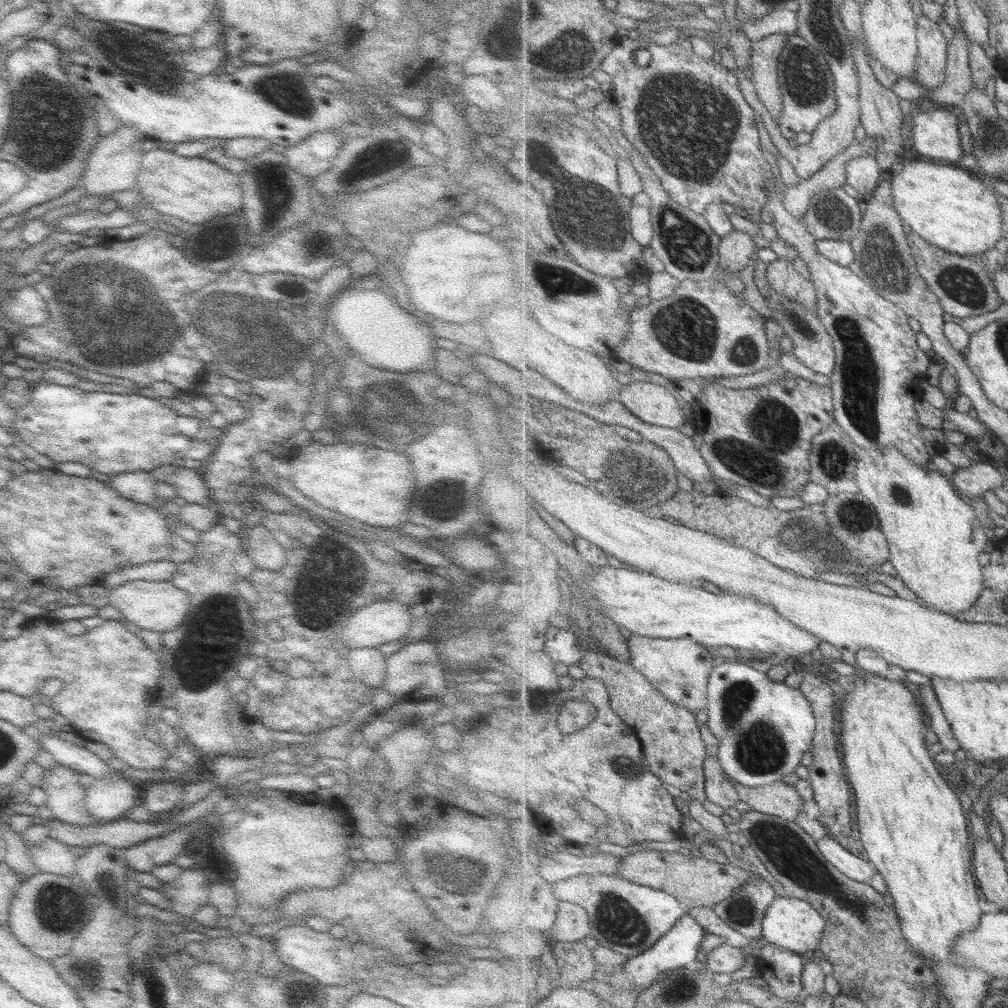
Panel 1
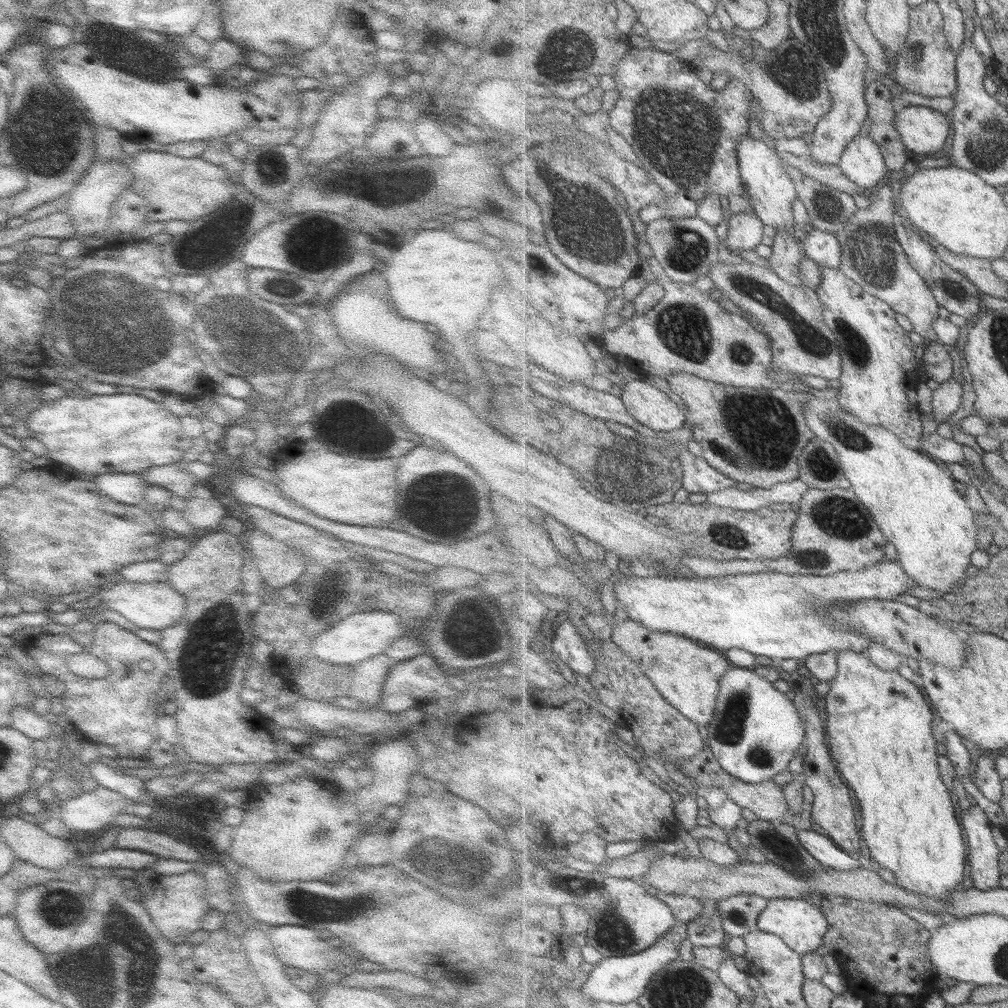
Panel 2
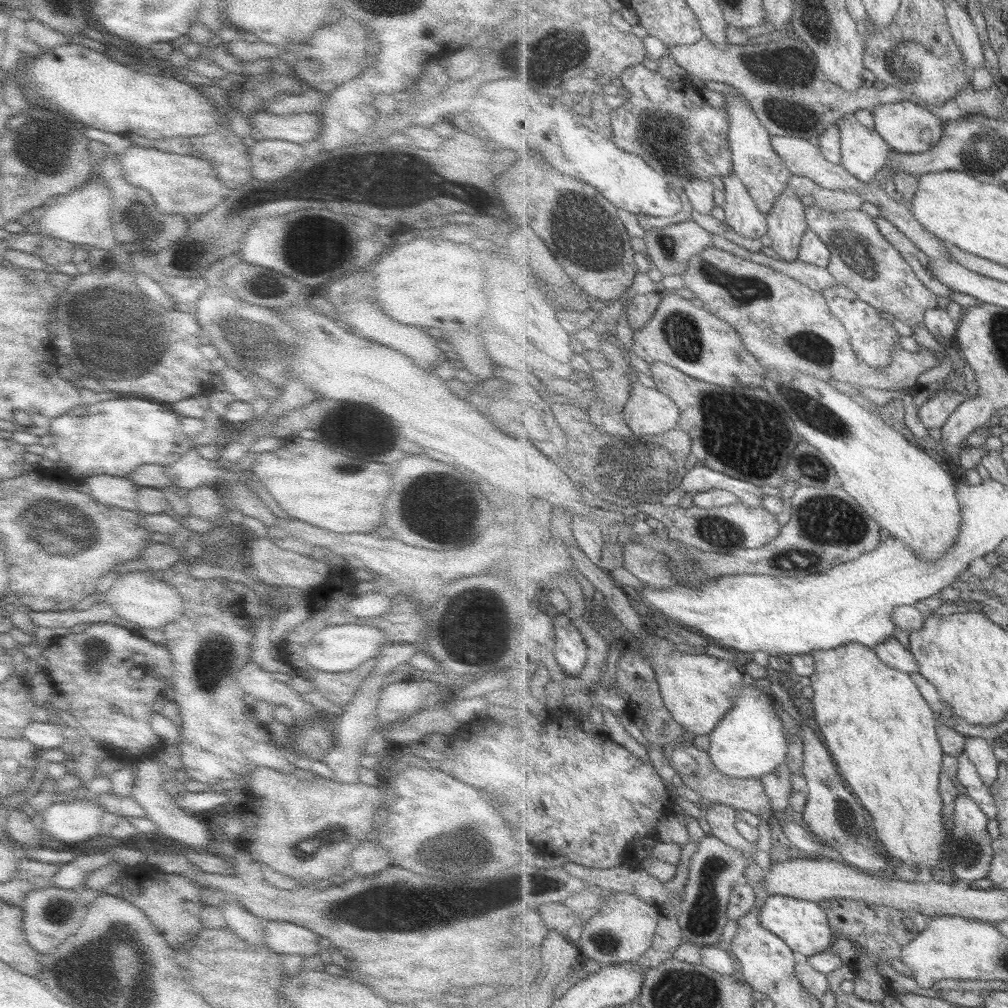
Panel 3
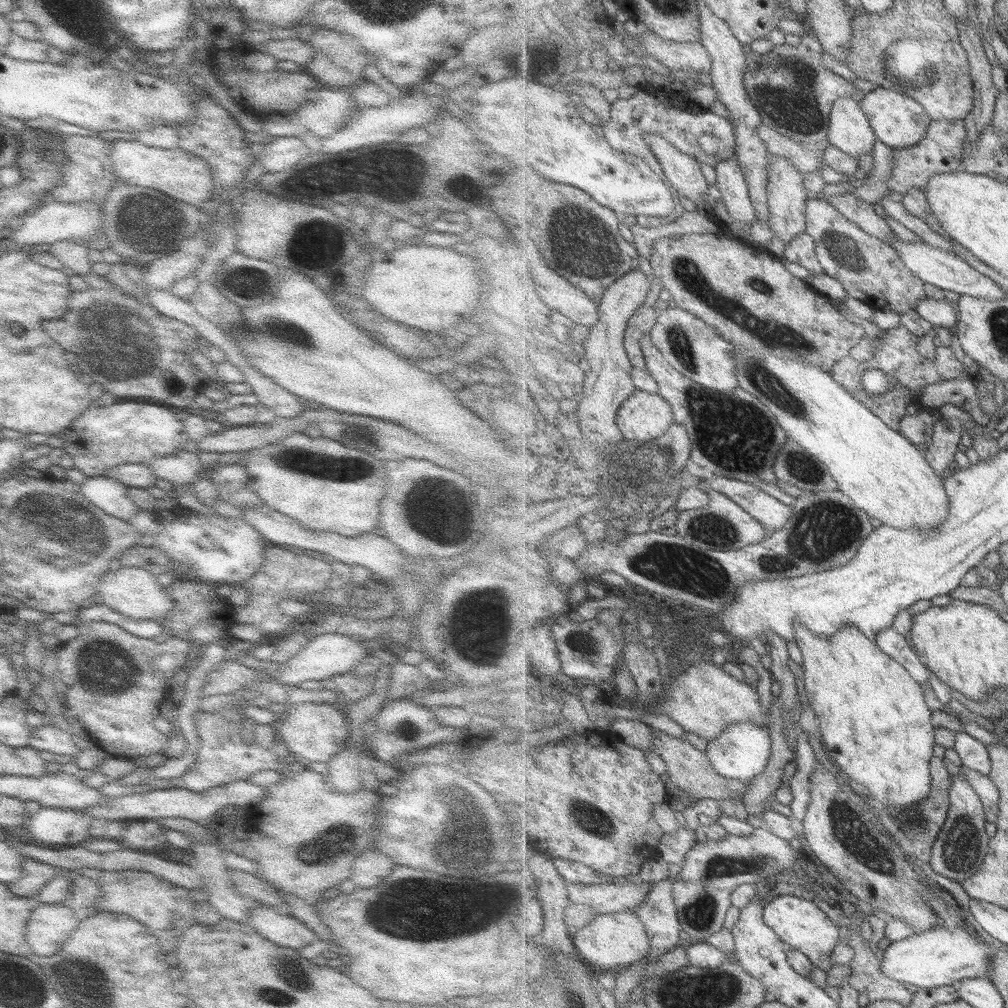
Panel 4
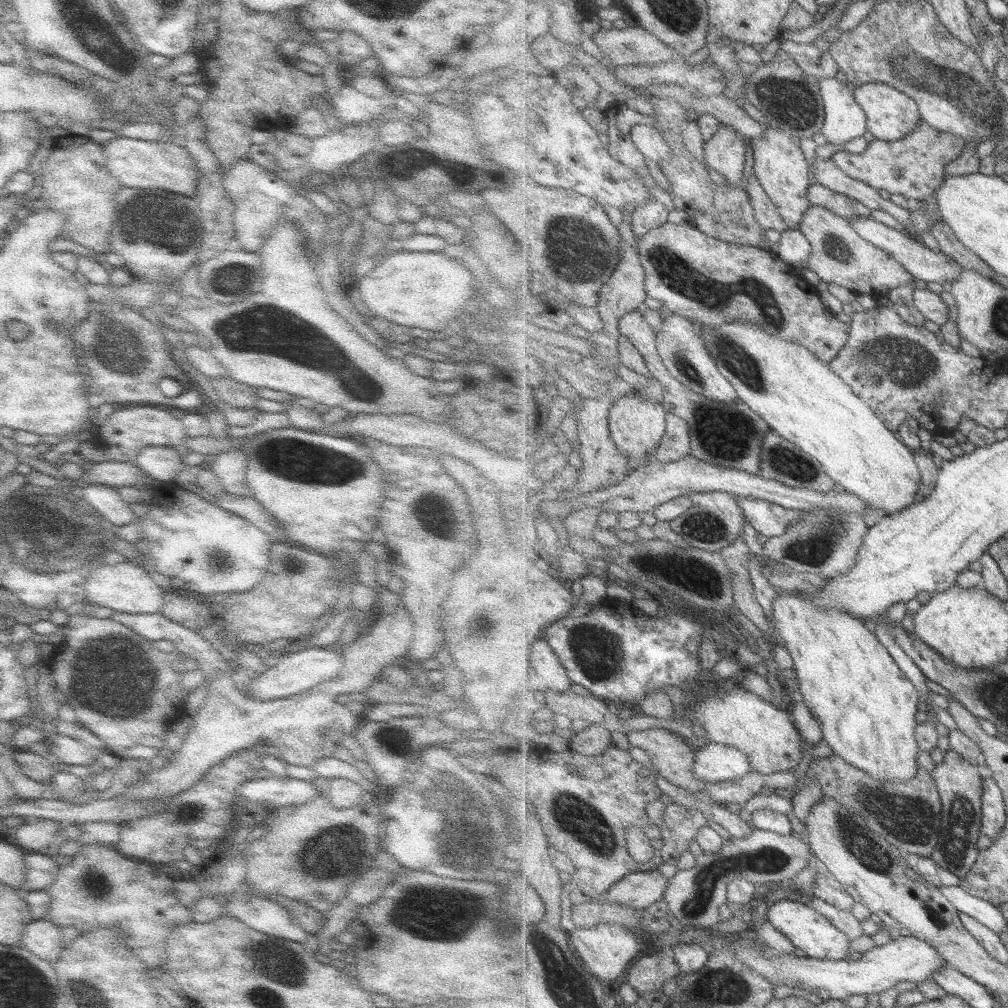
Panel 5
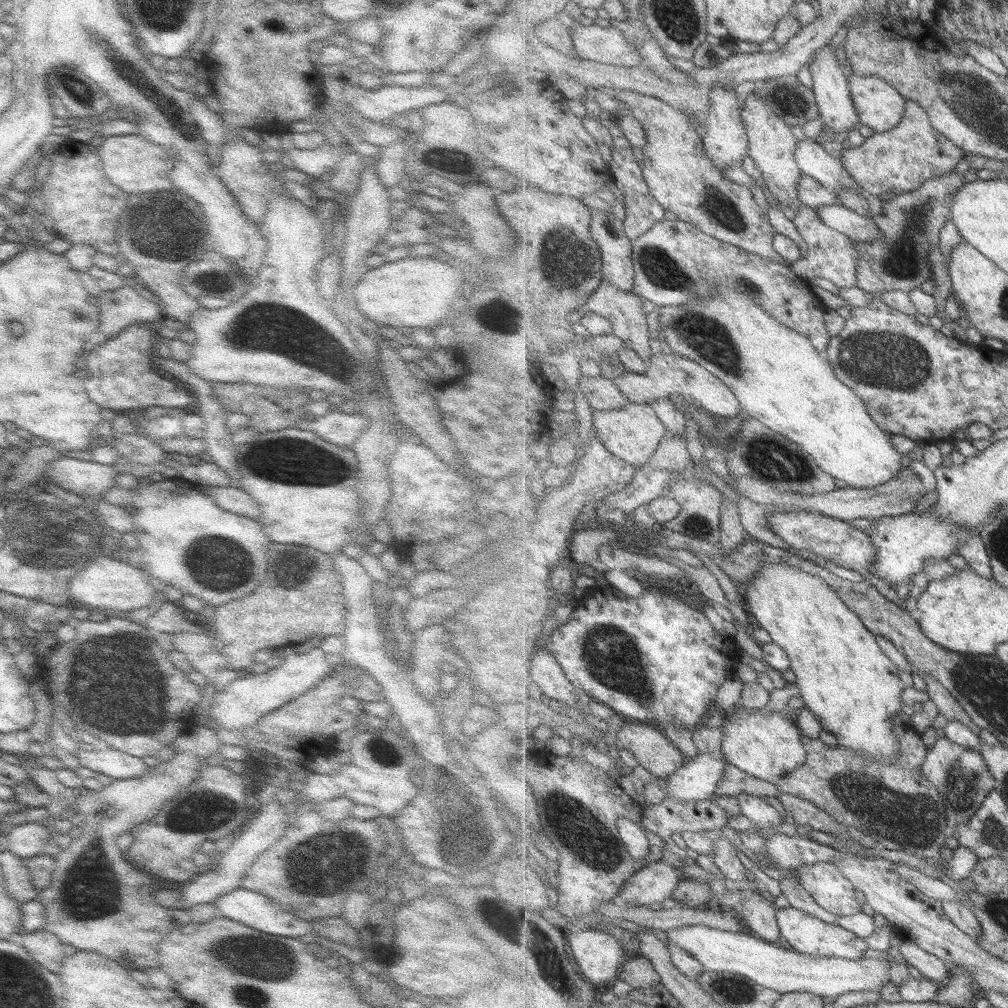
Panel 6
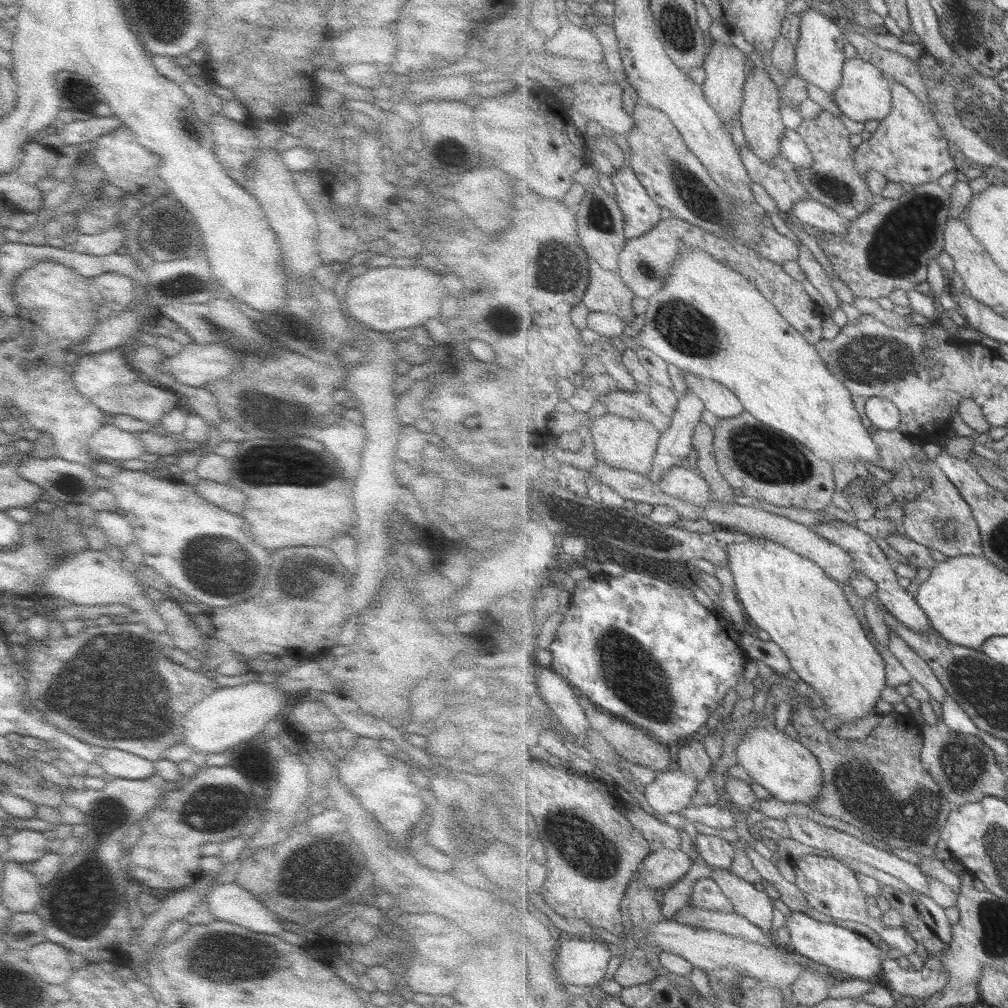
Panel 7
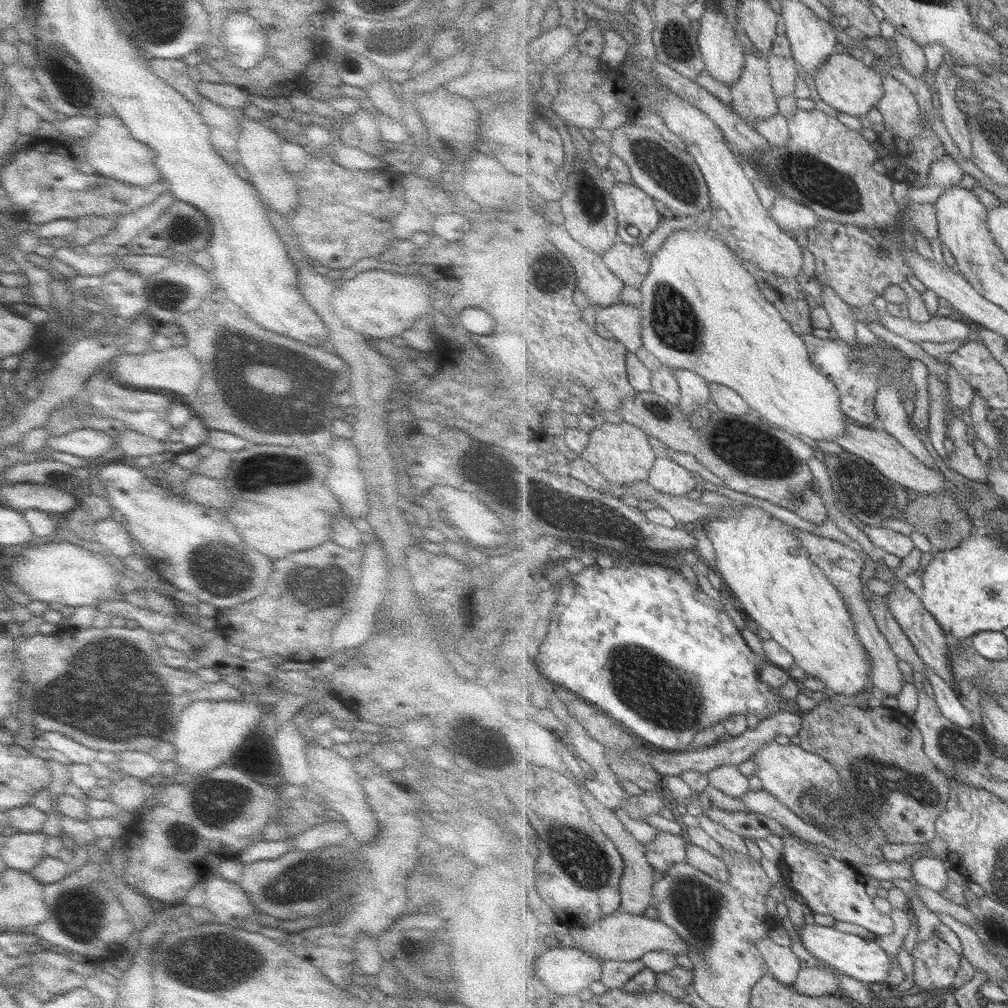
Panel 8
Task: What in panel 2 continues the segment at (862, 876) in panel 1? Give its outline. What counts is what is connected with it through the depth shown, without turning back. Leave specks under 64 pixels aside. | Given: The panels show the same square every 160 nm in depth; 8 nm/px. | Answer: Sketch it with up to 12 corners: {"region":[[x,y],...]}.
{"region":[[809,829],[798,837],[813,858],[843,872],[862,868],[832,838]]}

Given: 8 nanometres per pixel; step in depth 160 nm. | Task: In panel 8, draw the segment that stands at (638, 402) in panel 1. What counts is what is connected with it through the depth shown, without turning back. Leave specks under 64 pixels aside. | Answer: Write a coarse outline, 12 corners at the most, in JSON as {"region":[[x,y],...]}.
{"region":[[604,422],[579,455],[612,485],[648,480],[657,456],[642,428]]}

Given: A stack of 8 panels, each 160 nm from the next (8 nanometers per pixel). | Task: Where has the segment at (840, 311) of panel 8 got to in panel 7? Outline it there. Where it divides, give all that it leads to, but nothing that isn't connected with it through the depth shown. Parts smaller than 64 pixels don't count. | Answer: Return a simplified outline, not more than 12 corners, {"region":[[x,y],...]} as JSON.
{"region":[[807,246],[797,261],[809,282],[826,298],[830,310],[840,308],[827,270]]}

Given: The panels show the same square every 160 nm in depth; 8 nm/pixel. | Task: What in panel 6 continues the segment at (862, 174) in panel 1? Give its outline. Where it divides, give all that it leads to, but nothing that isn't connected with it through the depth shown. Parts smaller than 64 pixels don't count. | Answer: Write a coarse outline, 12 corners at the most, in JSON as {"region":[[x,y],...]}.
{"region":[[831,47],[809,64],[823,128],[857,128],[850,80]]}

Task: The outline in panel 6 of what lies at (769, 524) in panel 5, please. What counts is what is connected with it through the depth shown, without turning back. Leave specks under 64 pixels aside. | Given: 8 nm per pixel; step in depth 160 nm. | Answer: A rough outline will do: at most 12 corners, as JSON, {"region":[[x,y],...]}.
{"region":[[820,512],[769,513],[772,531],[853,569],[905,610],[895,588],[871,573],[871,537]]}

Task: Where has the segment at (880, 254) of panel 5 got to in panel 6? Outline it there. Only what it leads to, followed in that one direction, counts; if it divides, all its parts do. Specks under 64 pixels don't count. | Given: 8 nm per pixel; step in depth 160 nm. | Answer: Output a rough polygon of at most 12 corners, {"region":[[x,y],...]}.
{"region":[[804,206],[793,222],[807,243],[790,267],[839,289],[858,283],[857,241]]}

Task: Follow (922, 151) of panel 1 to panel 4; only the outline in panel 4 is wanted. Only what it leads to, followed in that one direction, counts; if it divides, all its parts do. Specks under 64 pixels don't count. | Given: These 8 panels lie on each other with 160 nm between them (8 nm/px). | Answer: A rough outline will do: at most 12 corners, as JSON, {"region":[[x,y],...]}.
{"region":[[878,87],[861,105],[891,149],[921,143],[932,117],[919,101]]}

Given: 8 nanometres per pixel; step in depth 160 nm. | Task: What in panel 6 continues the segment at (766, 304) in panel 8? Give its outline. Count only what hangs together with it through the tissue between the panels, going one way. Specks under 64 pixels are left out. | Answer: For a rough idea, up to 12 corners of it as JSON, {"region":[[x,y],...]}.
{"region":[[723,286],[671,352],[849,487],[904,455],[809,337]]}

